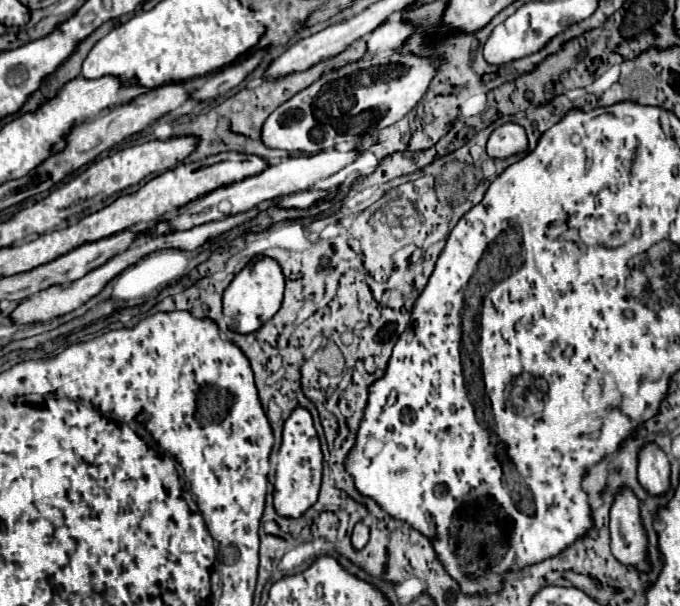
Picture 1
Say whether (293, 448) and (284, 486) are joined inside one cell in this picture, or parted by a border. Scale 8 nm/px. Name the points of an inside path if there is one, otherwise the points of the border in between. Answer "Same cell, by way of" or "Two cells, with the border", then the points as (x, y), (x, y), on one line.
Same cell, by way of (291, 461)

